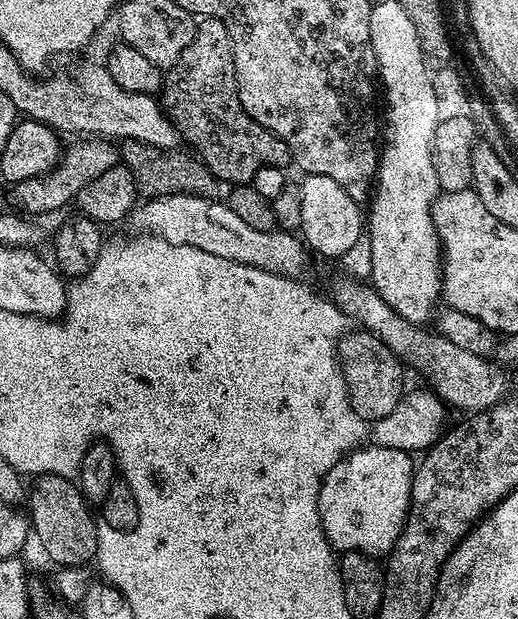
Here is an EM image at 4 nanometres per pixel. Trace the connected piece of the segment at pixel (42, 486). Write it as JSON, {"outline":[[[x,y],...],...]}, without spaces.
{"outline":[[[41,474],[31,483],[26,498],[26,510],[30,515],[31,533],[40,541],[44,554],[60,568],[84,568],[95,559],[100,546],[100,534],[92,519],[90,503],[84,499],[79,485],[72,478],[57,474]]]}

